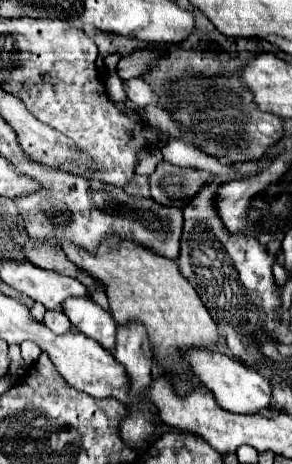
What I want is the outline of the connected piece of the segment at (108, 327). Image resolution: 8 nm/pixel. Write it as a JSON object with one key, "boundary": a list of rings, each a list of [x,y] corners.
{"boundary":[[[90,297],[66,299],[62,311],[70,319],[70,323],[78,327],[80,333],[100,343],[106,351],[114,351],[118,325],[114,323],[112,315],[104,311],[100,305],[96,305]]]}

